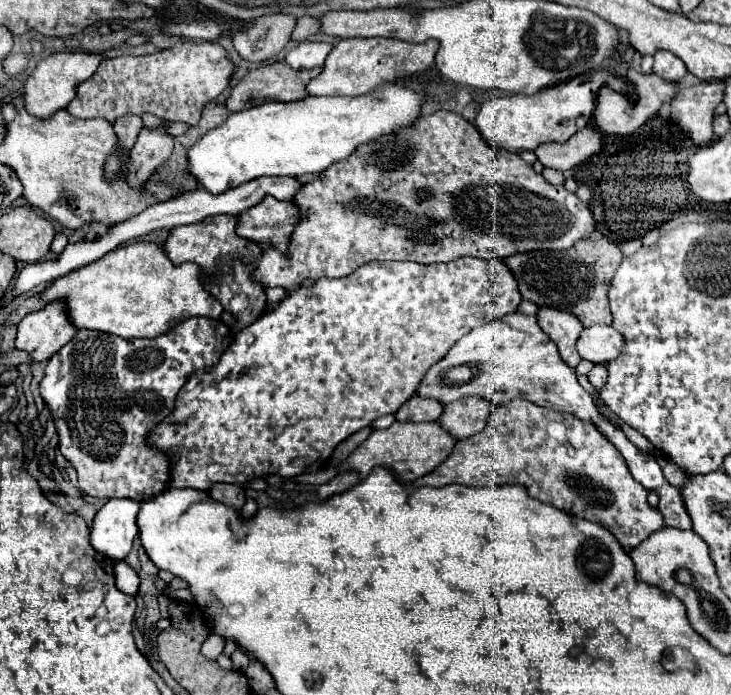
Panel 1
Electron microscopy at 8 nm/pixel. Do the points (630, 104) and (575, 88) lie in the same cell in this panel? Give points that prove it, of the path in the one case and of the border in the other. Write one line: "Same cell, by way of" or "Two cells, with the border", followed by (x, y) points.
Two cells, with the border (593, 120), (596, 97), (602, 87), (619, 92), (631, 92), (631, 85), (627, 84), (623, 78)

